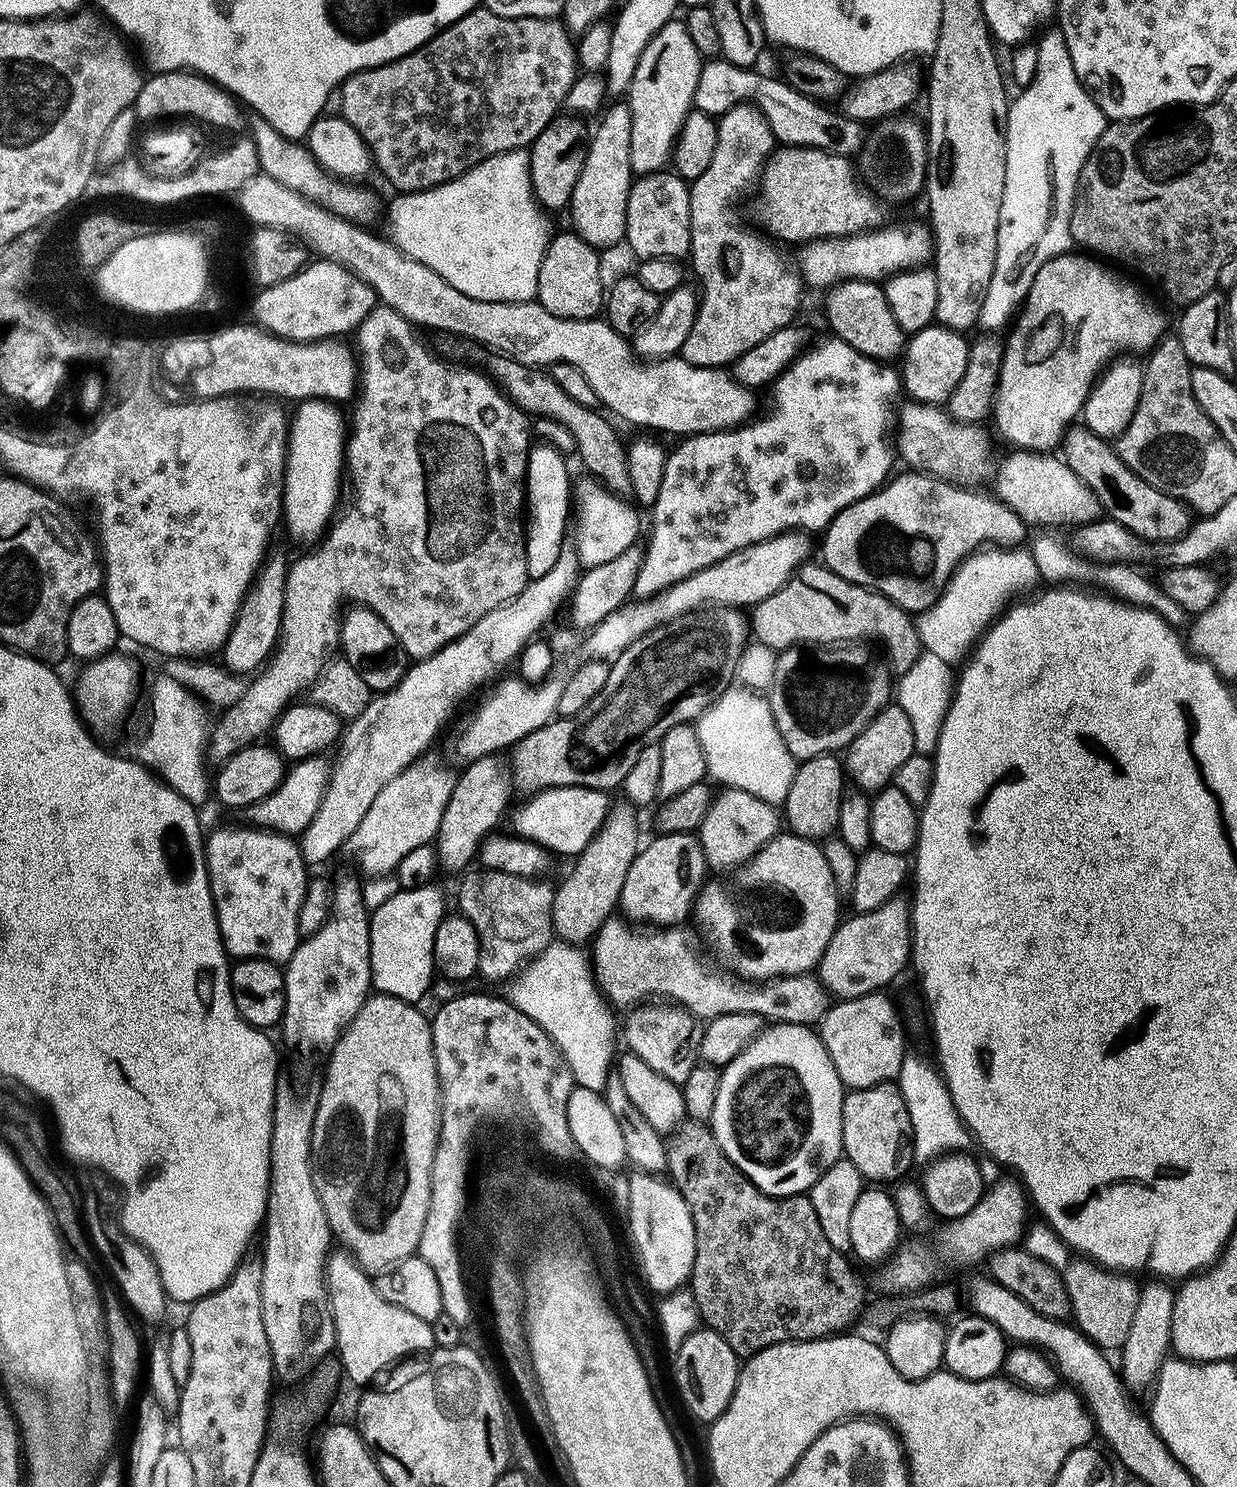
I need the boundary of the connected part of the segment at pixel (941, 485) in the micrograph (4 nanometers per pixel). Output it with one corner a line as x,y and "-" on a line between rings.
904,470
901,476
893,475
883,486
871,492
868,496
863,496
858,502
854,502
850,506
846,506
846,510
842,510
832,521
828,523
827,528
823,529
824,536
824,557
822,563
834,574
838,574
842,578
846,578
855,584
861,584
863,588
870,588
880,592
886,598
890,598
902,611
909,614
919,614
924,609
931,607
933,603
940,597
945,584
951,578
953,572
963,562
967,556
977,549
985,546
999,546
1001,548
1014,548
1025,543
1024,528
1026,522
1021,516
1010,507
1000,501
1000,497
995,494
987,496
984,492
976,492
975,487
961,486
950,480
941,480
938,476
930,476
926,472
919,470

